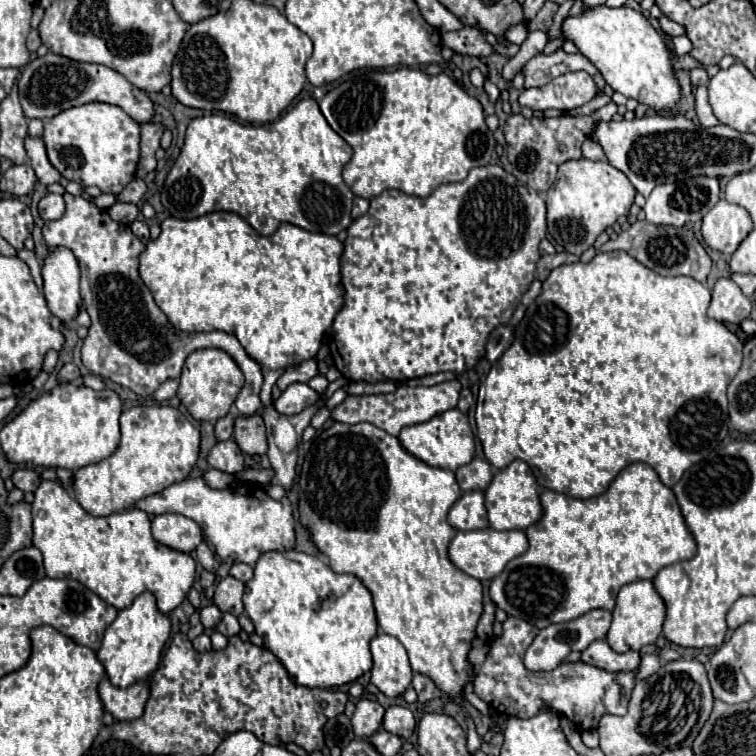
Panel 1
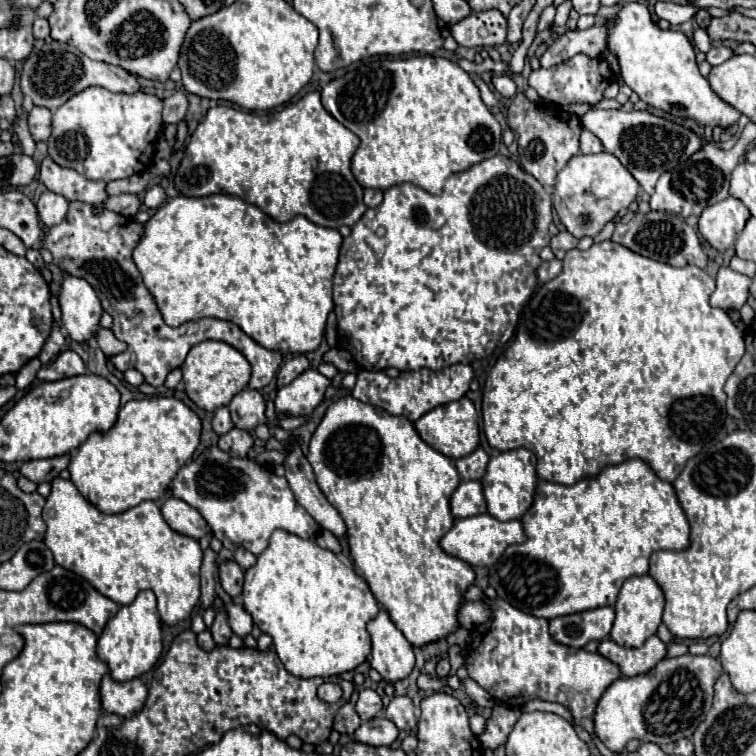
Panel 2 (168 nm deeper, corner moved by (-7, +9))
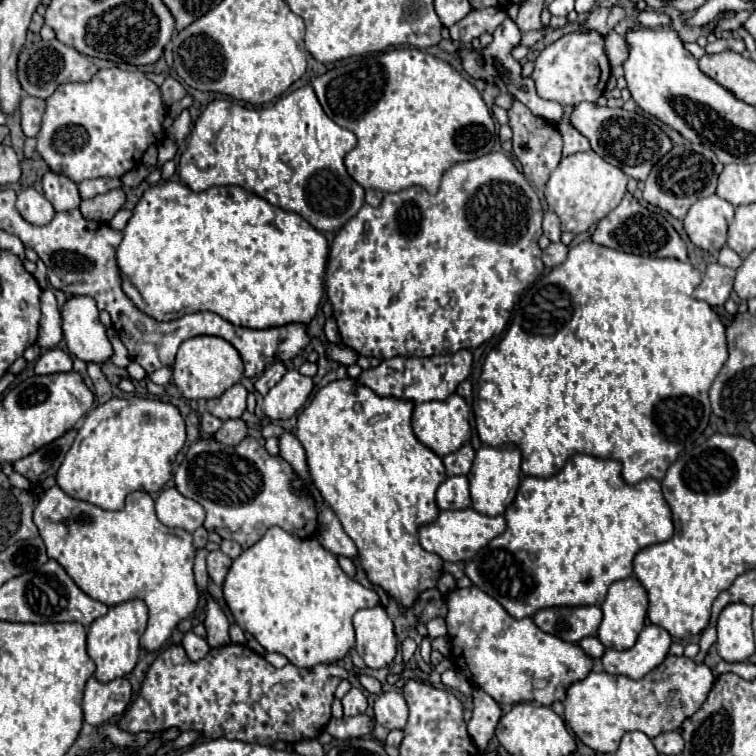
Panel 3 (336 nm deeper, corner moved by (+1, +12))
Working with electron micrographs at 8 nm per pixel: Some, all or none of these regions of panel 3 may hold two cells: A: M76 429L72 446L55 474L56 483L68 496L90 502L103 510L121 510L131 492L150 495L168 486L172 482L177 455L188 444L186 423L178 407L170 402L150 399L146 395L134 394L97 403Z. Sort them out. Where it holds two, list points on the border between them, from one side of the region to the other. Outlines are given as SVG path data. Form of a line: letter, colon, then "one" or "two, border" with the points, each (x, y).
A: one

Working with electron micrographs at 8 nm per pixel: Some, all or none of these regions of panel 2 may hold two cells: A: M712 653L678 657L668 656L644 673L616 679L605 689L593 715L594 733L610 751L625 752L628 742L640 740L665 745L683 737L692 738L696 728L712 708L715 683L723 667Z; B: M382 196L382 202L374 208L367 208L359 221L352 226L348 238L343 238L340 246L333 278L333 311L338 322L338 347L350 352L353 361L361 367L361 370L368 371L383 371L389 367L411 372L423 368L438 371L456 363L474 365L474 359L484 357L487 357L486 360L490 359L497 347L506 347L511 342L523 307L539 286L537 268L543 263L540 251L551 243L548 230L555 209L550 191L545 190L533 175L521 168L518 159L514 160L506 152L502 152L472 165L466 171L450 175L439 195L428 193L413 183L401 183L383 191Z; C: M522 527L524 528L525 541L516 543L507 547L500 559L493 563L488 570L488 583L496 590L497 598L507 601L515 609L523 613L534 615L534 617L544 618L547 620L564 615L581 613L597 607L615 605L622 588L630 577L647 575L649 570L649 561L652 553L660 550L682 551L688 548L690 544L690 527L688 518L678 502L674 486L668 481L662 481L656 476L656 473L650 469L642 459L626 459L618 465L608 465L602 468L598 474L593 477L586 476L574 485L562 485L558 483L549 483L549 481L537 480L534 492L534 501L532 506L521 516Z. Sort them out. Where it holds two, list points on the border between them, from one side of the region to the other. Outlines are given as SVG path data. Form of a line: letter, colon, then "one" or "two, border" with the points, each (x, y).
A: one
B: one
C: one

